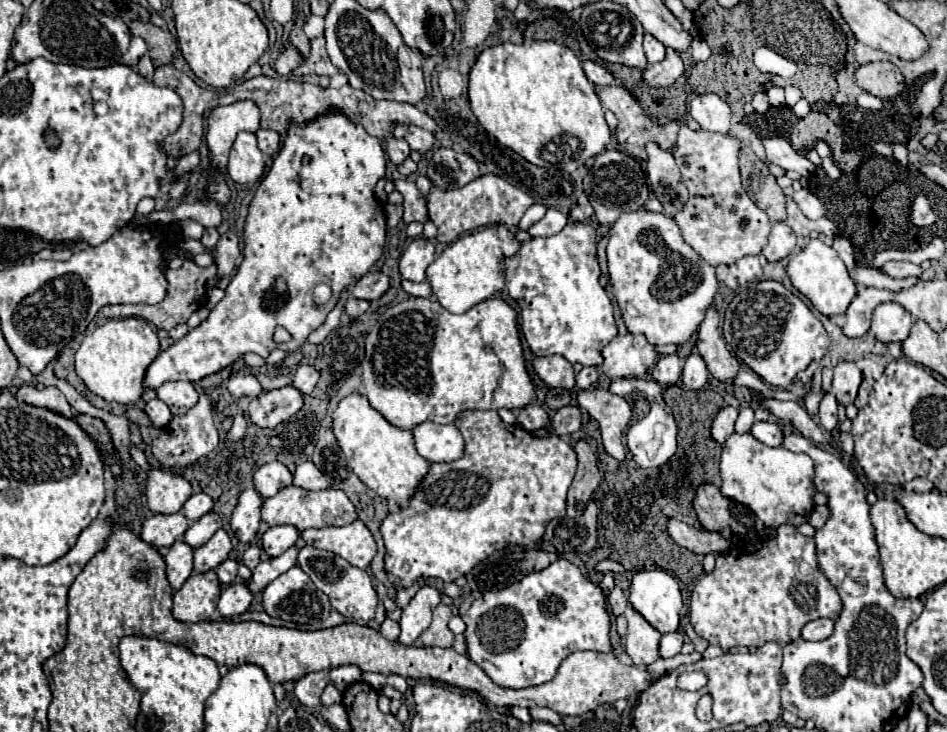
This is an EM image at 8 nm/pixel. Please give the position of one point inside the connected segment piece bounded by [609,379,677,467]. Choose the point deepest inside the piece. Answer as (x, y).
(652, 441)

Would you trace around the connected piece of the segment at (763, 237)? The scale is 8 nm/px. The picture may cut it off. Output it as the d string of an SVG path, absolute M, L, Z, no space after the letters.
M681 123L673 157L689 189L687 205L675 215L683 239L709 263L731 265L745 255L759 255L767 245L771 221L745 193L739 177L739 141L707 131L691 131Z

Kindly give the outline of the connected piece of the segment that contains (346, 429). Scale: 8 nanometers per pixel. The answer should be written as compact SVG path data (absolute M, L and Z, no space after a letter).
M349 395L345 397L337 411L333 413L333 431L335 431L335 437L347 457L347 463L351 465L353 473L369 487L373 489L379 497L391 501L391 503L397 503L397 507L407 507L411 497L415 495L419 483L423 481L423 477L429 473L429 461L423 459L417 449L415 449L415 441L413 441L413 433L411 431L403 431L395 425L391 425L379 411L375 411L367 397L365 395Z

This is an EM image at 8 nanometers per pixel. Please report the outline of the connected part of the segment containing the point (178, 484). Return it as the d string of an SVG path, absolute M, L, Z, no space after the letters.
M135 447L131 449L133 459L139 463L141 469L147 471L149 479L147 479L147 505L153 513L163 513L163 515L171 515L181 511L183 503L191 497L191 483L189 479L163 471L163 469L155 469L147 463L145 455L141 451L137 451Z

